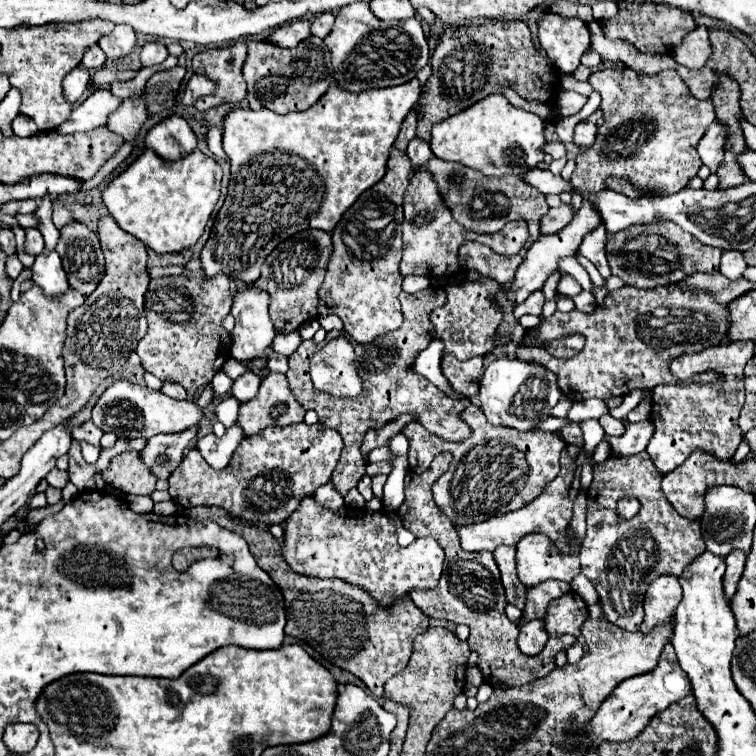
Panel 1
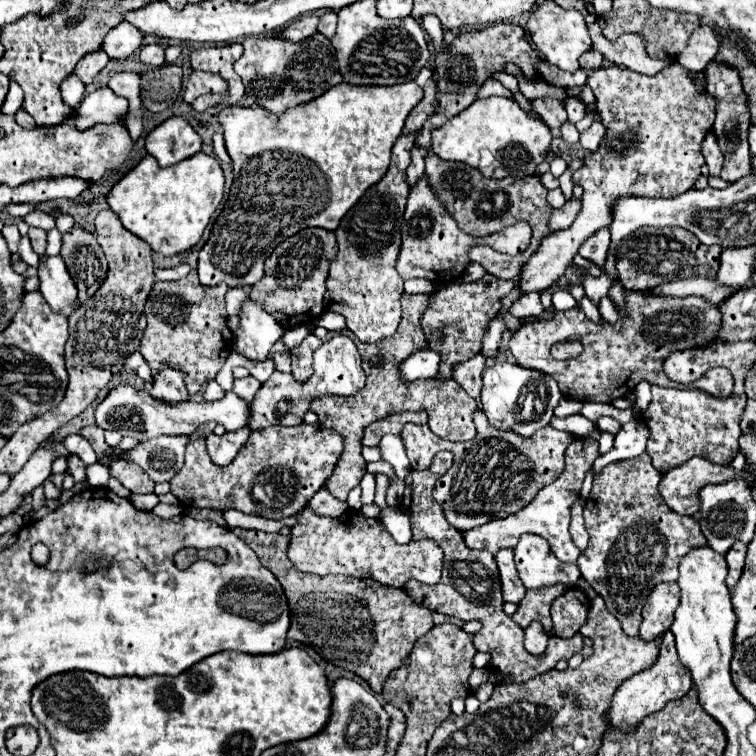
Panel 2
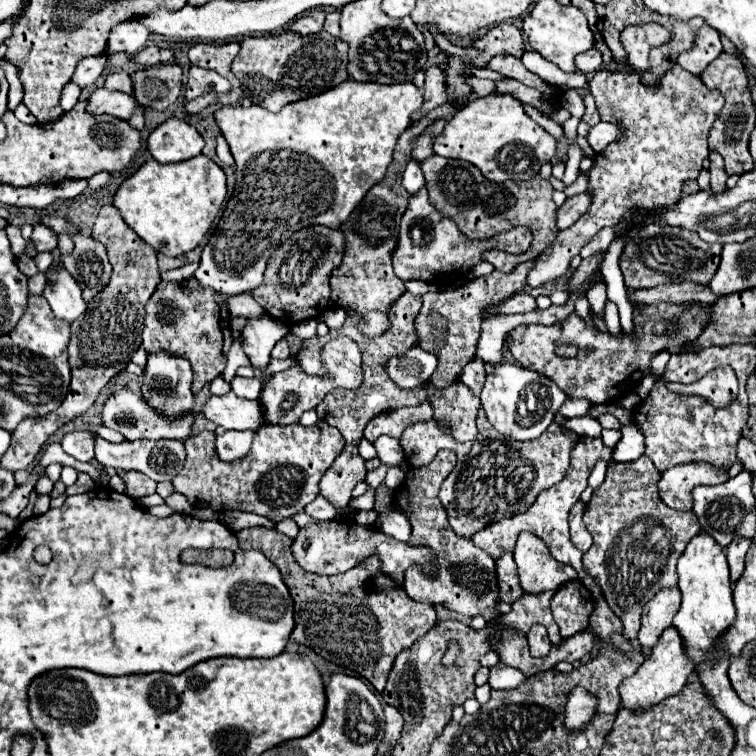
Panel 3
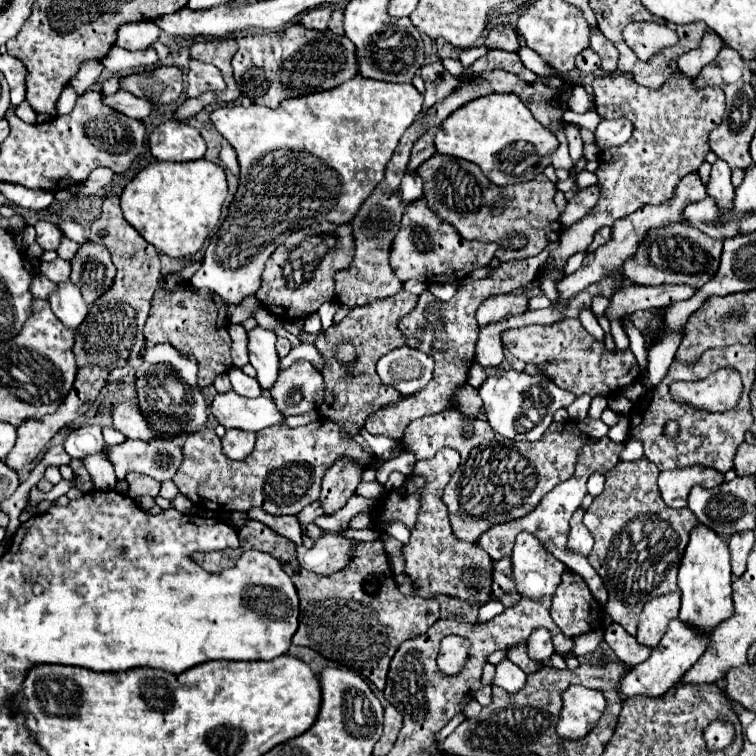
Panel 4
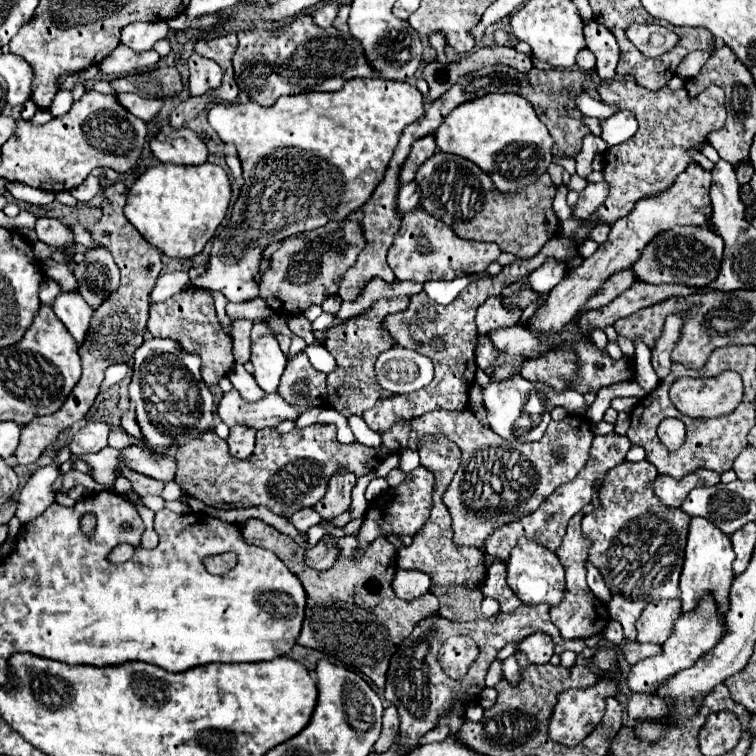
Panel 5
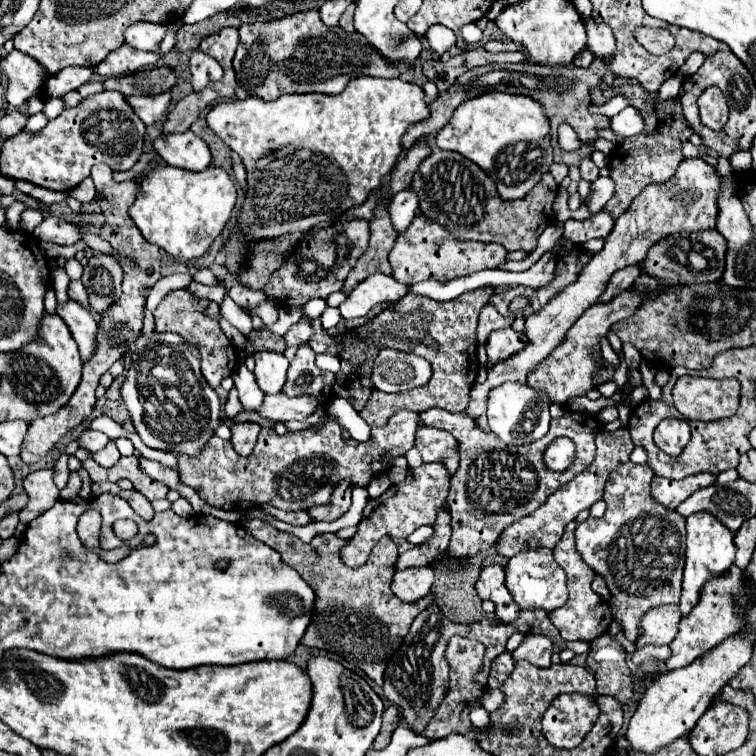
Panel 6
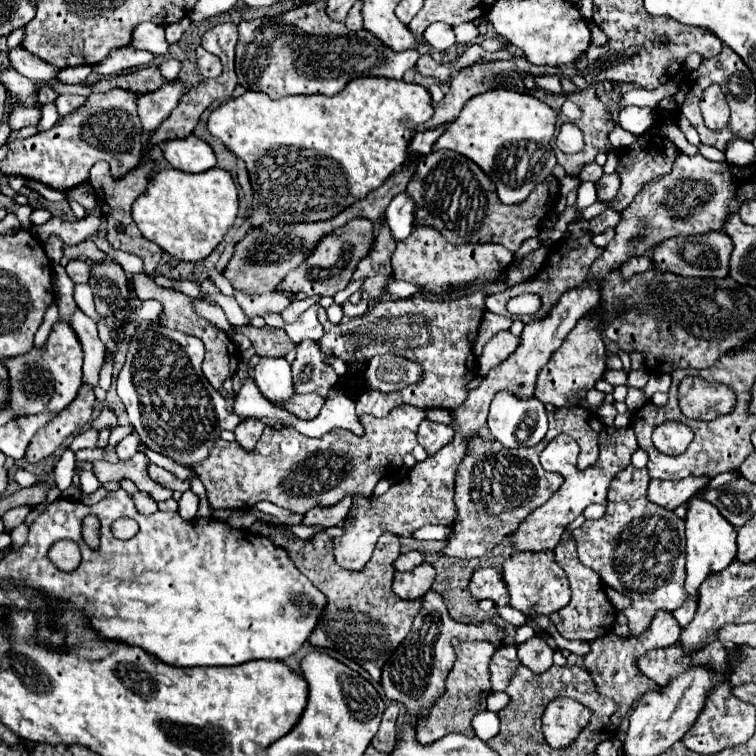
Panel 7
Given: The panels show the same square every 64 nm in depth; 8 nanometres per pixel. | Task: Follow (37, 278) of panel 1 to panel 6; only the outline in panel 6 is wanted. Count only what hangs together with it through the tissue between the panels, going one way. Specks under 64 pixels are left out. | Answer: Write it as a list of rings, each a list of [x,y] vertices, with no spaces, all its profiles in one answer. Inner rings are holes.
[[[70,300],[68,304],[56,308],[56,314],[68,324],[74,340],[78,342],[78,348],[80,348],[80,356],[84,362],[88,362],[90,358],[96,356],[96,348],[98,348],[98,342],[96,342],[96,330],[98,330],[98,324],[94,322],[94,318],[90,316],[90,312],[86,308],[82,308],[78,302]]]

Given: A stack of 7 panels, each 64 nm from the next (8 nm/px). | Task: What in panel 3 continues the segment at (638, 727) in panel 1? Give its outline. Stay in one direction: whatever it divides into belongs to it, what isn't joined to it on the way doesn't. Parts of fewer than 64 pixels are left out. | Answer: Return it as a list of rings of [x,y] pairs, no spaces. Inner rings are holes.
[[[670,626],[664,630],[658,644],[652,648],[648,660],[630,678],[622,680],[622,684],[620,684],[622,706],[638,710],[638,708],[648,708],[652,704],[658,704],[660,700],[680,692],[680,688],[686,684],[686,680],[692,672],[694,672],[694,662],[688,660],[686,652],[684,652],[684,640],[682,640],[680,632],[674,626]]]

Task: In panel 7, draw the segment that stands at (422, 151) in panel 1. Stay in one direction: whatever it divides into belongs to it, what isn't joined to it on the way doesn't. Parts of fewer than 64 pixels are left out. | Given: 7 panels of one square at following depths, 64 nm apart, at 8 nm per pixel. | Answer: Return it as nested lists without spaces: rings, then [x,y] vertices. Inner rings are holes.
[[[400,194],[392,200],[392,204],[386,210],[386,224],[392,232],[392,238],[396,242],[402,242],[410,236],[414,222],[414,204],[408,200],[406,194]]]

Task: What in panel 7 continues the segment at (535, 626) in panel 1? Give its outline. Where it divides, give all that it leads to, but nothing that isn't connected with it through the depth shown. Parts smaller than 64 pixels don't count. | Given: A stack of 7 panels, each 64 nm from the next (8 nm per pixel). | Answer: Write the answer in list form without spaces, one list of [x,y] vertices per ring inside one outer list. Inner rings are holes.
[[[540,636],[530,638],[518,646],[518,660],[532,672],[546,672],[552,666],[554,650]]]

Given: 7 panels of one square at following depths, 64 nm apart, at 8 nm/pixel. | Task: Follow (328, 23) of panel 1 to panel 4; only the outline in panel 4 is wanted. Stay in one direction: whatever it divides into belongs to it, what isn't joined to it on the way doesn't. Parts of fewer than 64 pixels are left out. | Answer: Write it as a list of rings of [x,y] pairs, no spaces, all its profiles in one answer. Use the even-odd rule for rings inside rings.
[[[334,8],[328,28],[330,28],[332,32],[336,32],[336,34],[344,34],[344,20],[342,20],[342,18],[344,18],[344,10],[340,10],[340,8]]]

